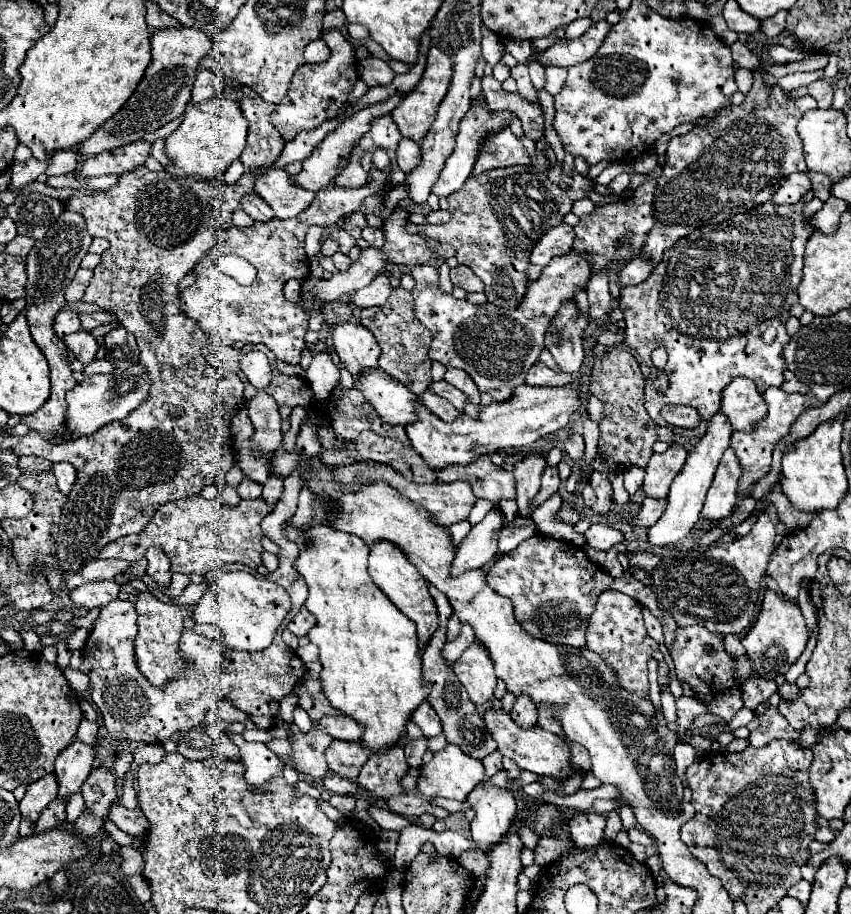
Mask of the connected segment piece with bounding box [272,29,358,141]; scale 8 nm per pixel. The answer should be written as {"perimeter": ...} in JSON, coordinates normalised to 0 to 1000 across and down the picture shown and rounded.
{"perimeter":[[[388,32],[378,40],[383,49],[388,51],[390,60],[381,69],[362,69],[355,71],[341,91],[341,97],[327,119],[320,124],[322,139],[329,143],[334,154],[345,152],[353,143],[367,143],[374,137],[378,137],[383,130],[390,130],[395,121],[409,111],[409,104],[416,97],[416,91],[421,89],[421,67],[418,67],[418,51],[402,40],[397,32]]]}

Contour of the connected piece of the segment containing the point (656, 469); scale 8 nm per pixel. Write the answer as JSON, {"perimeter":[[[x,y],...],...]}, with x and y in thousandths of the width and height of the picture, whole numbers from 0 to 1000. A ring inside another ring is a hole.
{"perimeter":[[[790,485],[785,489],[785,493],[780,493],[778,498],[769,496],[759,511],[759,524],[754,531],[757,539],[769,546],[783,544],[790,524],[799,518],[799,513],[806,504],[806,498],[808,498],[808,493],[797,485]]]}

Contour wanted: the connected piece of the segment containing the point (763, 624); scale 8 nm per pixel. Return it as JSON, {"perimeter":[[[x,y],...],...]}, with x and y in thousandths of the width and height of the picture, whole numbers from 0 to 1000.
{"perimeter":[[[900,644],[891,679],[879,690],[879,695],[872,699],[872,706],[877,708],[877,714],[884,723],[886,739],[910,743],[912,739],[924,739],[928,728],[945,712],[949,697],[952,697],[952,688],[945,679],[945,673],[940,668],[940,664],[931,655],[926,655],[921,651],[914,651],[907,644]]]}

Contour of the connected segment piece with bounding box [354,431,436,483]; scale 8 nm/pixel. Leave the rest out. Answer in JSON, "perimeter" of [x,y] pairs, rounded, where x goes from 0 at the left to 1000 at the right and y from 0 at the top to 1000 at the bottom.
{"perimeter":[[[425,472],[416,487],[423,493],[425,504],[454,507],[458,502],[475,502],[482,507],[482,511],[486,515],[486,526],[508,528],[508,524],[512,524],[510,515],[501,513],[496,509],[496,500],[491,500],[491,496],[486,496],[482,489],[475,489],[472,485],[468,485],[458,478],[447,478],[439,472]]]}

